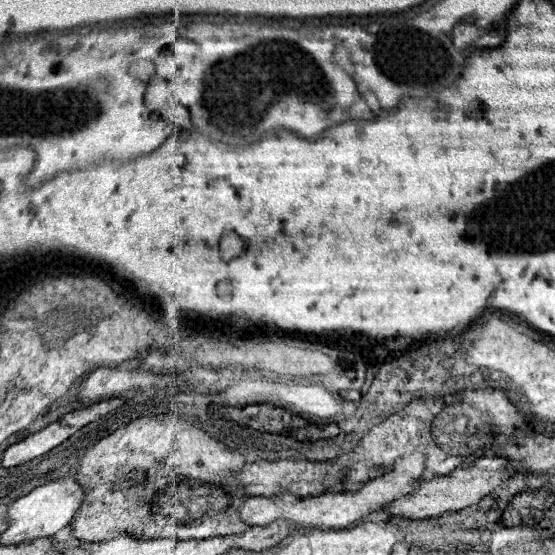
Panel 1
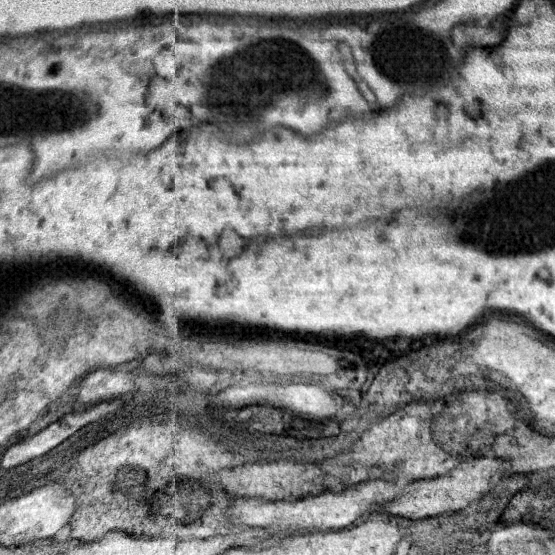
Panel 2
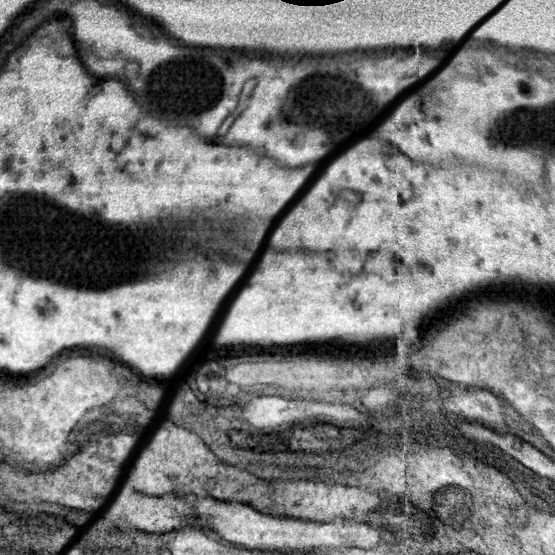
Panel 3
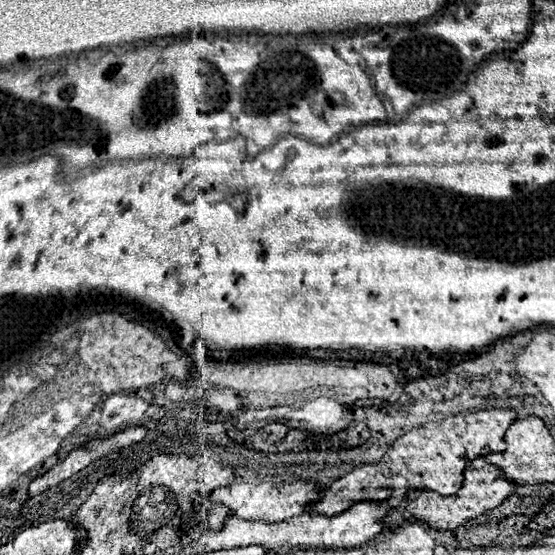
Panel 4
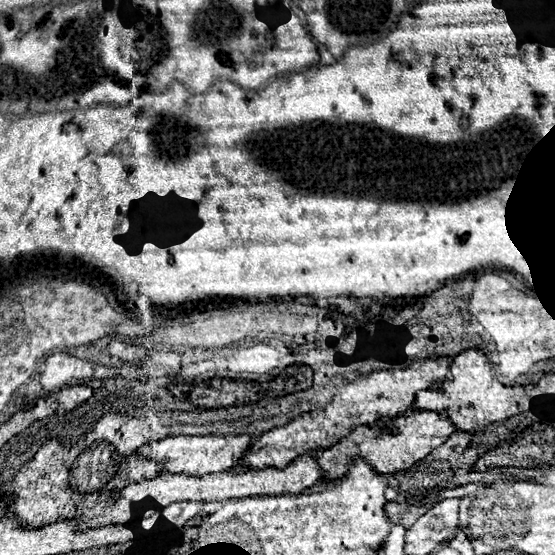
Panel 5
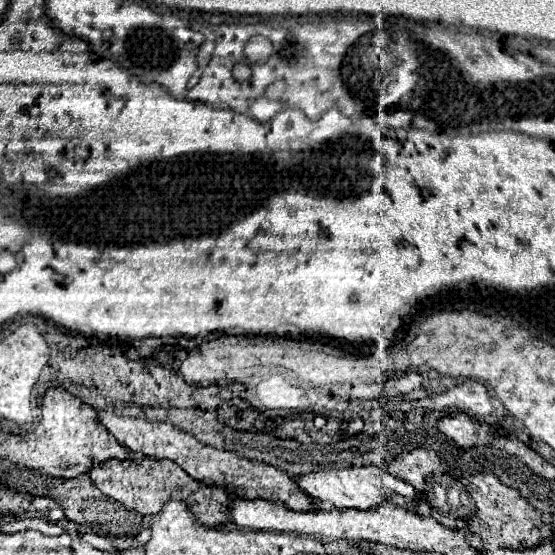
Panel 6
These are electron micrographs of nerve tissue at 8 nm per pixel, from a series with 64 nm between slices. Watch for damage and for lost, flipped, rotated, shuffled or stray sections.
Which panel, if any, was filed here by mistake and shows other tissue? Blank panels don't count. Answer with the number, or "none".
none

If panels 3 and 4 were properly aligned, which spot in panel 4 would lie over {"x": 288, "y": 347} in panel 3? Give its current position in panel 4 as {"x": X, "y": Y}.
{"x": 307, "y": 350}

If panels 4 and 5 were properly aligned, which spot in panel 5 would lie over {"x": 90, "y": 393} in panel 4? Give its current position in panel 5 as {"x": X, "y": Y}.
{"x": 36, "y": 349}

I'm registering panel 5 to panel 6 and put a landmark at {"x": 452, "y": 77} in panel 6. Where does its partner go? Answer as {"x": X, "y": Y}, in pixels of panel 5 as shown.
{"x": 58, "y": 52}

